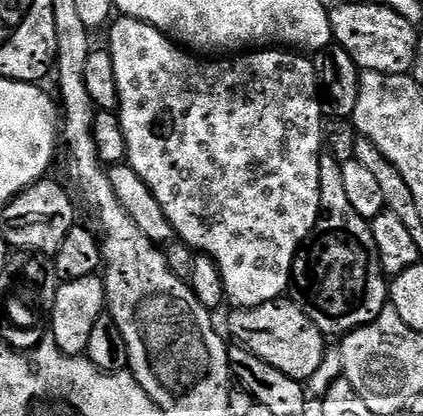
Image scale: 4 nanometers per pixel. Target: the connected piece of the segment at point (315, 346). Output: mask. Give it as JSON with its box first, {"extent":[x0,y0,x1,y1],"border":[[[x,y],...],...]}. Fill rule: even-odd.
{"extent":[228,299,327,383],"border":[[[278,299],[254,309],[233,311],[229,317],[229,333],[228,336],[233,336],[240,348],[251,351],[263,359],[263,363],[271,363],[271,367],[283,371],[283,375],[302,383],[315,375],[327,350],[325,334],[311,323],[309,316],[293,299]]]}

